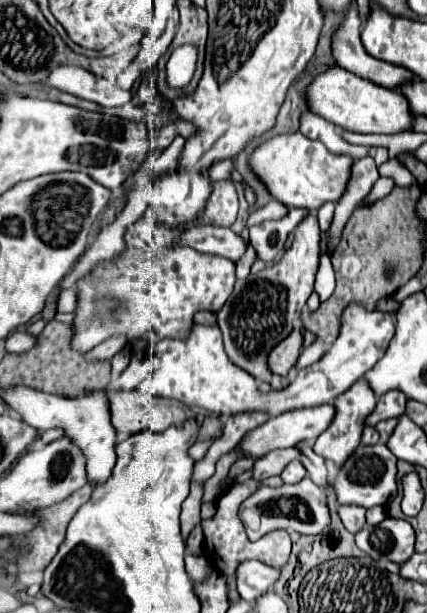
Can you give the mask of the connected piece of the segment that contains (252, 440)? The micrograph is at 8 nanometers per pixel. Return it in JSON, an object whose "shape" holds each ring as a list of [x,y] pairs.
{"shape":[[[323,404],[323,406],[315,406],[315,408],[299,408],[299,410],[287,410],[271,420],[267,420],[267,424],[257,426],[255,430],[247,432],[241,442],[235,446],[235,450],[241,448],[241,454],[245,458],[259,458],[265,456],[265,452],[271,450],[279,450],[279,448],[291,448],[293,444],[297,444],[299,440],[307,440],[309,444],[313,444],[317,440],[317,436],[321,432],[327,430],[327,426],[331,424],[335,414],[335,408],[331,404]]]}

